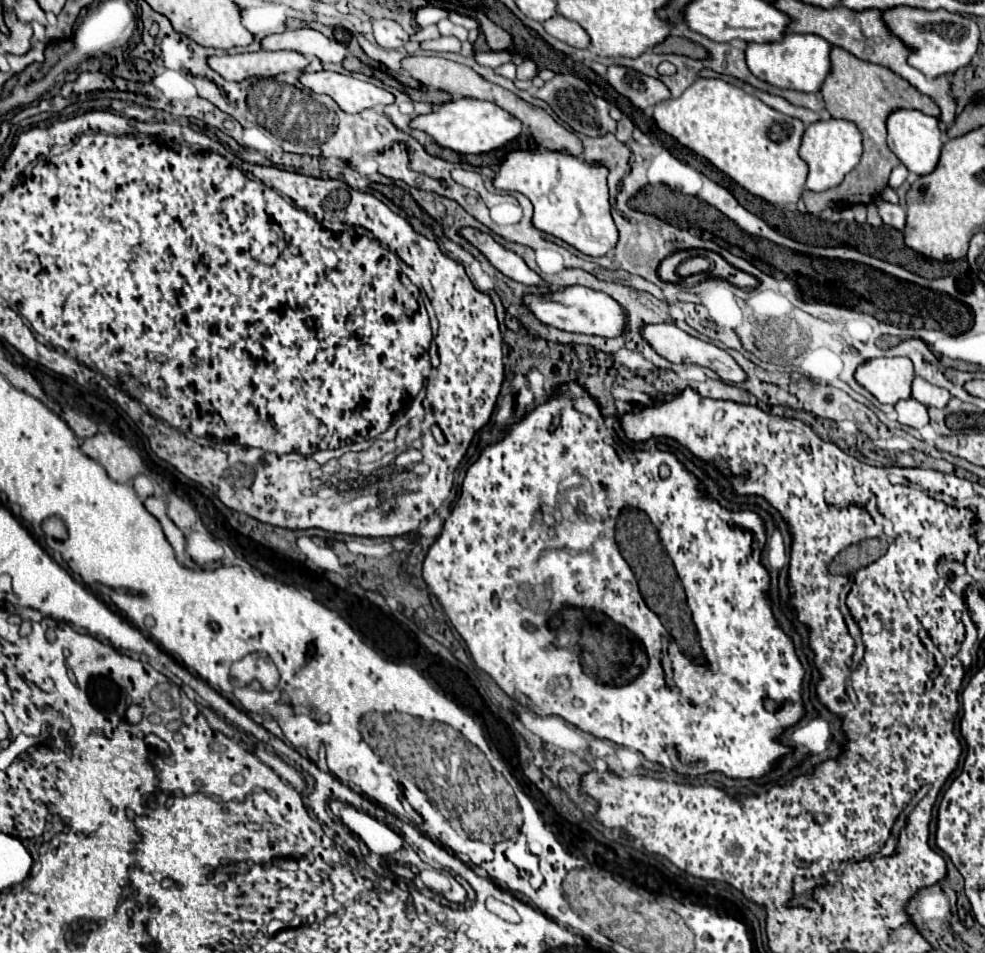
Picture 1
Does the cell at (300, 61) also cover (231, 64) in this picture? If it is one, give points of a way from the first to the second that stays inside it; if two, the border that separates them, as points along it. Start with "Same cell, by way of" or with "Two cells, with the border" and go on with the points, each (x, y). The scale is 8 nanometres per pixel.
Same cell, by way of (265, 57)

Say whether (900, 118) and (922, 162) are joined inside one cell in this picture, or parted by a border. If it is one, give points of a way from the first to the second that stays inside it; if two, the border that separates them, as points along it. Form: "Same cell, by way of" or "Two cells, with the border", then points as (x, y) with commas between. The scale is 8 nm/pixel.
Same cell, by way of (911, 121)

